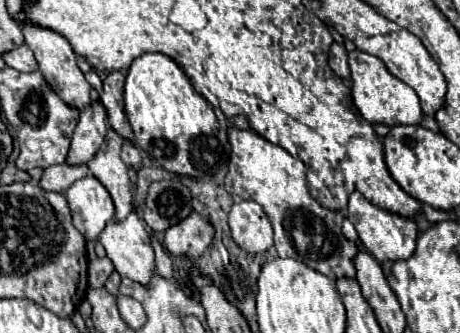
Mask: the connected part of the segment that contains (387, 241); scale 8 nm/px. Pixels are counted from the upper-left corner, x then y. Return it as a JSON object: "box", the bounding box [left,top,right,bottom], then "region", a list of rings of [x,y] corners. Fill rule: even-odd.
{"box":[348,191,418,261],"region":[[[354,191],[350,195],[348,203],[348,219],[356,227],[362,245],[366,251],[376,257],[378,261],[396,261],[396,259],[408,259],[414,249],[416,249],[416,237],[418,237],[418,227],[412,217],[402,217],[398,213],[390,213],[386,209],[380,209],[372,205],[366,197],[362,197],[360,191]]]}

